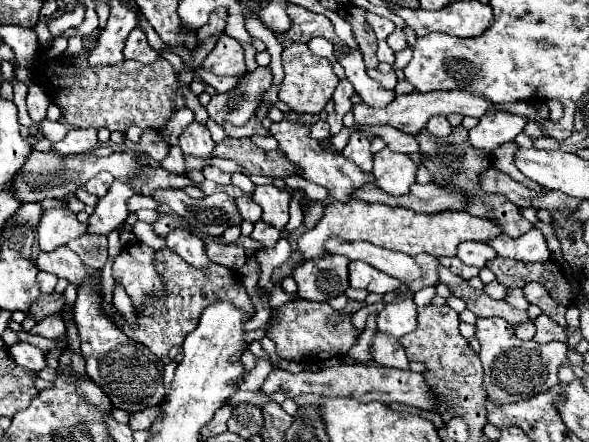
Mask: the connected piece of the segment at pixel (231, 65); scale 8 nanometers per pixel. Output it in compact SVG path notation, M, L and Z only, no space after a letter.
M223 35L219 45L205 57L203 61L205 71L213 71L215 75L239 75L243 73L245 59L243 59L243 47L239 45L237 39Z

